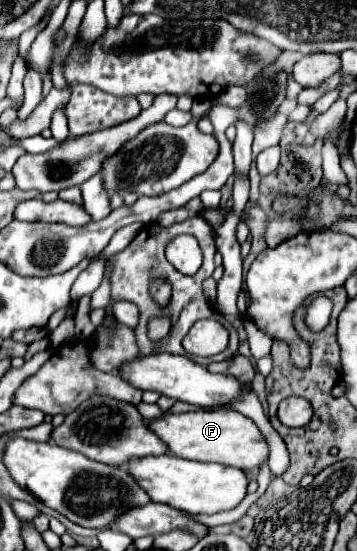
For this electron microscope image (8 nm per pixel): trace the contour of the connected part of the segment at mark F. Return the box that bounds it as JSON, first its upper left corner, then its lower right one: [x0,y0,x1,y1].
[149,409,269,471]

